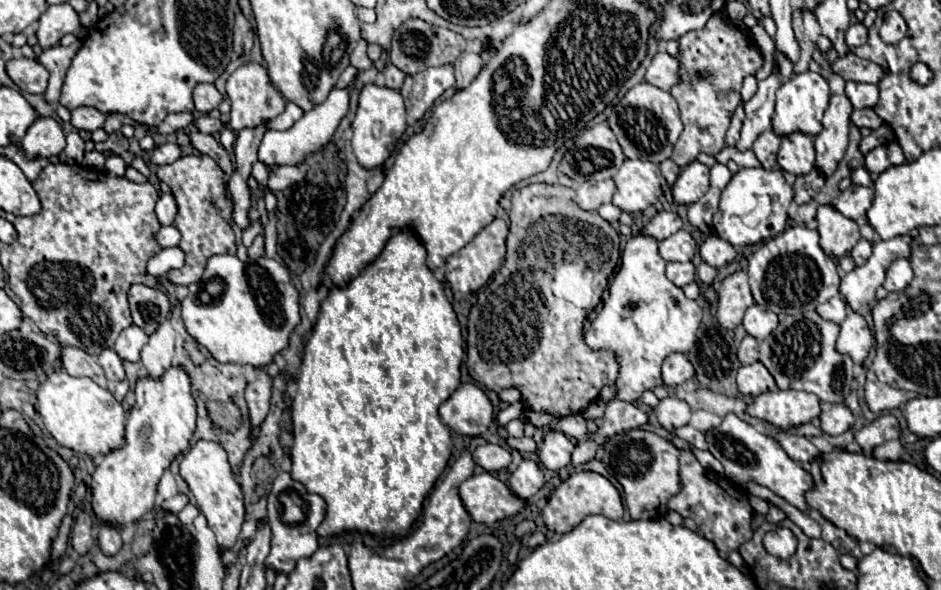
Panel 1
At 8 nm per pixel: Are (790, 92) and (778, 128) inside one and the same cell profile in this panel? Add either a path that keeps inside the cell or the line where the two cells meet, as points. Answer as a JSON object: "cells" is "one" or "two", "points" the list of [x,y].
{"cells":"one","points":[[797,106]]}

